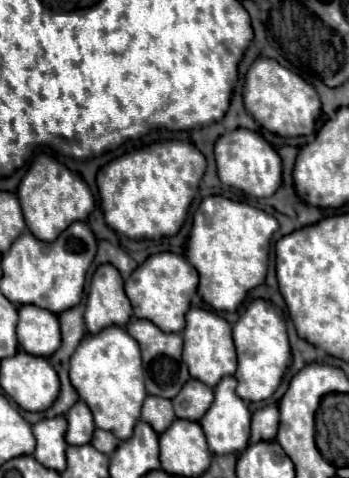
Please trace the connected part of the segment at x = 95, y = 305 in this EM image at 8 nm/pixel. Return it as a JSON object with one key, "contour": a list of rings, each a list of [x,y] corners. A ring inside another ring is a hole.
{"contour":[[[105,263],[93,273],[85,309],[85,325],[89,333],[105,329],[105,325],[127,325],[131,303],[123,291],[123,279],[117,267]]]}

